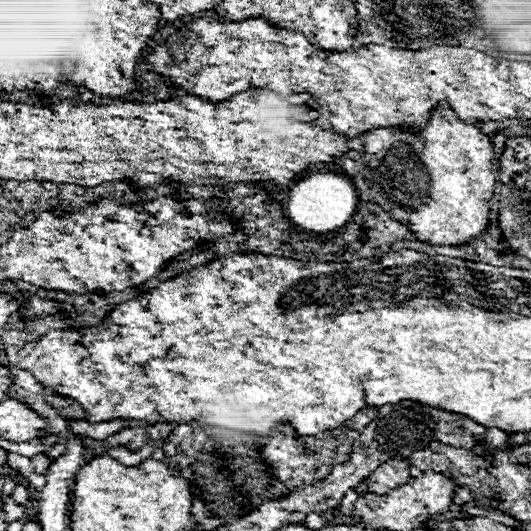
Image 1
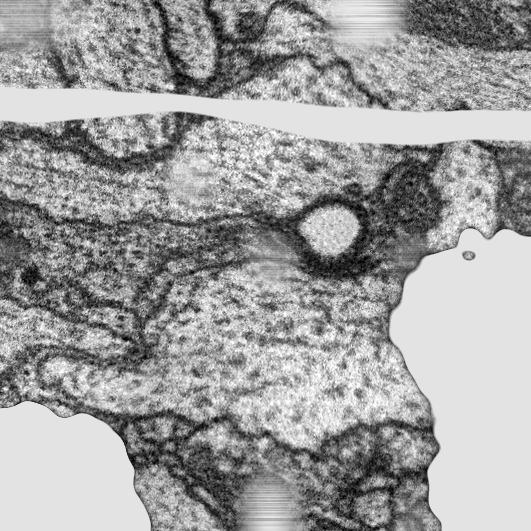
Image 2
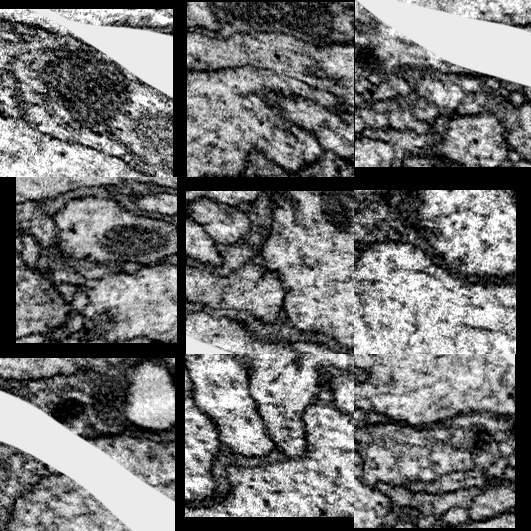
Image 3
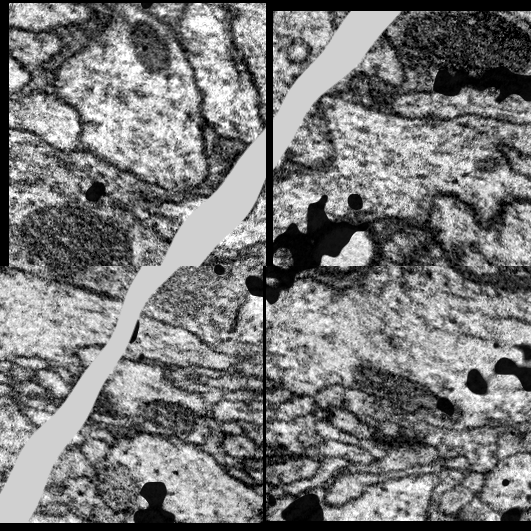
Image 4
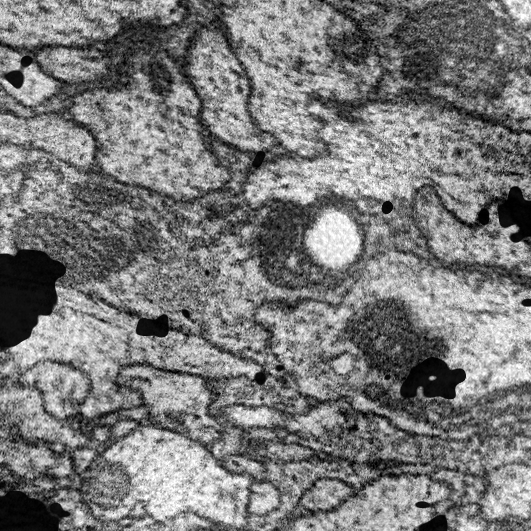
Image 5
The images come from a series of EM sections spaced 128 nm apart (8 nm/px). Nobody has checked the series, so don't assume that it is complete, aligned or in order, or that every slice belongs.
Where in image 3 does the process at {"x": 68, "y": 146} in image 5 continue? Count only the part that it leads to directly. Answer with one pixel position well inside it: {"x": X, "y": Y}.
{"x": 252, "y": 288}

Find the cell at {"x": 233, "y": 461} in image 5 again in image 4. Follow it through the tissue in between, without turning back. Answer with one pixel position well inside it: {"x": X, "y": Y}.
{"x": 277, "y": 474}

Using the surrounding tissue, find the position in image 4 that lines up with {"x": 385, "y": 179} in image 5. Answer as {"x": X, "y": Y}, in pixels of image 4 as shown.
{"x": 404, "y": 202}

